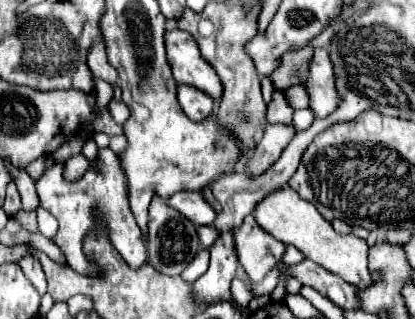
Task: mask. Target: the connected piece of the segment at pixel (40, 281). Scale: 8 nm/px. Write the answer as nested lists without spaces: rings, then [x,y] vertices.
[[[24,257],[20,261],[20,267],[22,267],[26,279],[32,283],[32,287],[38,291],[38,295],[44,295],[46,293],[46,277],[44,277],[38,261],[34,261],[34,257]]]

